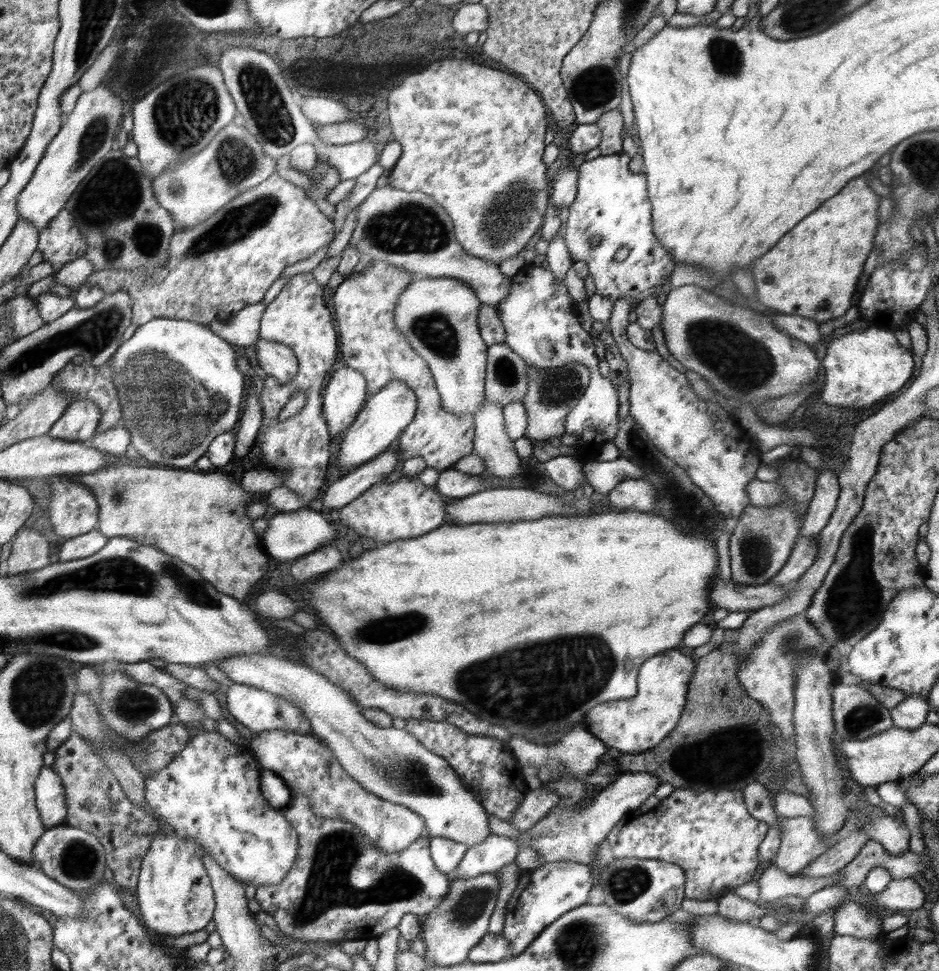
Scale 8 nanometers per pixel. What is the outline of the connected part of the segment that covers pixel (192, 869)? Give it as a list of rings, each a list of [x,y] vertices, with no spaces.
[[[160,828],[160,833],[150,841],[150,849],[142,858],[136,893],[144,927],[158,934],[180,936],[202,930],[210,920],[213,920],[215,898],[210,885],[209,874],[203,866],[202,860],[197,857],[198,846],[193,841],[178,839],[175,832],[168,828]]]

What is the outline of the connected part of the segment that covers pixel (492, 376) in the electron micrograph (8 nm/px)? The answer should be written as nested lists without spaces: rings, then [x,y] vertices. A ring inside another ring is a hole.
[[[504,343],[488,345],[486,350],[486,401],[502,408],[512,402],[522,403],[528,390],[524,360]]]

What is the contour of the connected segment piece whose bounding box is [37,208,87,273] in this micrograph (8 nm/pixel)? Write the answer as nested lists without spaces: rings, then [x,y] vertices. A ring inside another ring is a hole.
[[[68,209],[60,210],[39,232],[37,249],[42,252],[43,260],[50,262],[54,273],[71,260],[85,256],[87,242]]]

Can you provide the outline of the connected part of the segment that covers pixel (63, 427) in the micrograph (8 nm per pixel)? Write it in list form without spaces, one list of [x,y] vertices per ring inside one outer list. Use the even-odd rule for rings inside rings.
[[[92,400],[72,402],[47,434],[56,439],[89,442],[96,433],[101,418],[100,408]]]

